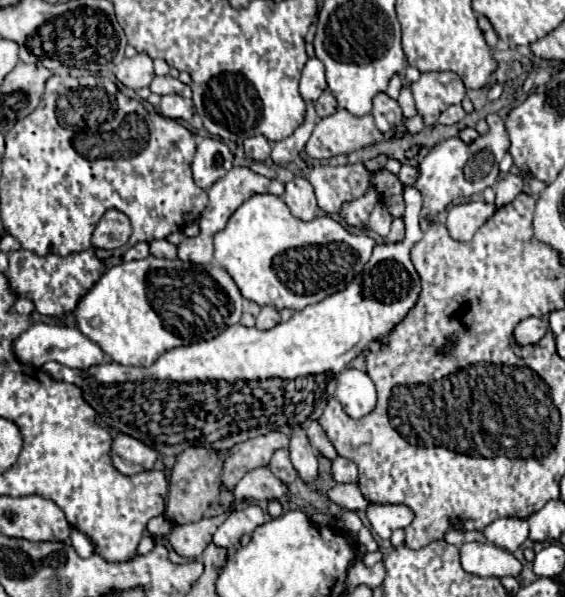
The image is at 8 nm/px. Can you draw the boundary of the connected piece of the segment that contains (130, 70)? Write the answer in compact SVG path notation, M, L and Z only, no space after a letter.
M137 53L131 59L123 59L117 65L115 75L117 75L117 79L125 87L129 87L133 91L137 91L141 87L149 87L149 83L155 77L155 73L153 73L153 61L145 53Z

